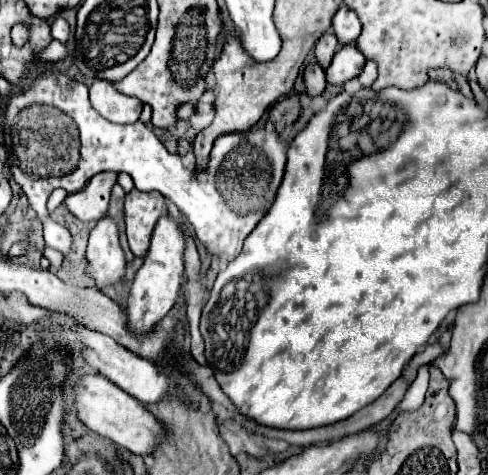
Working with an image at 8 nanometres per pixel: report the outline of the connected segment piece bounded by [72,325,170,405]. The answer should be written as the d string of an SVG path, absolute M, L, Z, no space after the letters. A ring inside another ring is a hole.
M72 325L72 331L78 335L78 341L82 345L80 353L82 353L84 361L90 367L94 367L100 375L114 381L122 391L126 391L128 395L132 395L134 399L138 399L144 405L154 403L154 399L162 399L162 395L166 395L166 387L170 387L170 383L166 383L166 375L158 375L158 371L154 371L152 361L146 361L146 359L138 357L136 353L132 353L126 347L118 345L108 335L86 329L84 325Z

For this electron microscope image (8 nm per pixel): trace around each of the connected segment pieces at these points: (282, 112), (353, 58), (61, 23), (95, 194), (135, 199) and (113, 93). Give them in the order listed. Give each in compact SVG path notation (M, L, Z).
M288 95L288 97L280 99L280 101L276 101L268 115L270 115L270 123L276 127L276 131L282 133L284 127L292 125L300 115L298 95Z
M356 45L342 47L334 55L332 65L326 69L326 81L328 81L328 85L342 87L346 81L358 77L362 73L364 65L366 65L366 59L364 59L364 55L360 55Z
M56 17L54 21L52 21L52 39L58 39L60 43L66 43L68 41L68 33L70 33L70 27L68 27L68 23L66 23L66 19L64 17Z
M105 171L90 179L88 185L64 199L66 207L80 221L98 221L108 211L112 187L117 182L117 174Z
M132 189L126 195L126 233L130 251L136 257L144 257L150 245L152 231L158 219L166 213L164 195L158 191L142 193Z
M94 79L90 85L90 101L94 109L117 124L130 124L138 121L142 113L142 101L116 91L112 81Z

